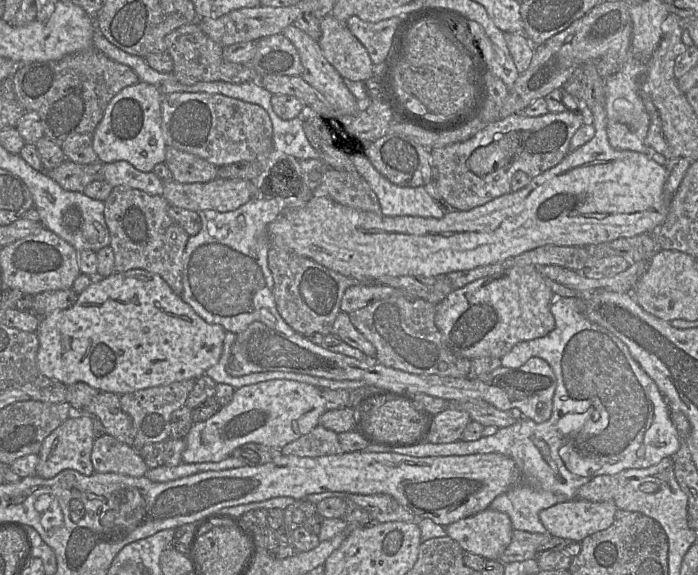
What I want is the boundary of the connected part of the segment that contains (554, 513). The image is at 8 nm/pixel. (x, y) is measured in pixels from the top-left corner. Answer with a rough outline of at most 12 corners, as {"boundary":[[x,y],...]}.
{"boundary":[[573,499],[541,510],[551,536],[581,542],[610,527],[611,500]]}

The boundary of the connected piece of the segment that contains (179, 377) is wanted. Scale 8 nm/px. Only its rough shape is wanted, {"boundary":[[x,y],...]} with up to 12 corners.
{"boundary":[[160,275],[40,318],[36,363],[118,395],[198,379],[226,336]]}

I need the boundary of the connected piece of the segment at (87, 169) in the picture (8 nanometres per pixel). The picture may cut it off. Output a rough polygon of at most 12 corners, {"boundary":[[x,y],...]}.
{"boundary":[[65,159],[46,174],[63,189],[83,192],[102,178],[103,164]]}

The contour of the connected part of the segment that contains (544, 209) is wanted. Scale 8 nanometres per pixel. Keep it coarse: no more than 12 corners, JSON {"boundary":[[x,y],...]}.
{"boundary":[[594,137],[469,211],[327,197],[270,247],[360,282],[446,276],[546,245],[651,234],[665,167]]}

